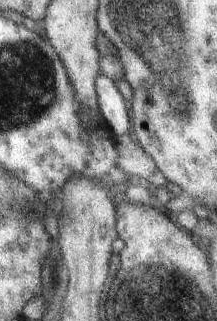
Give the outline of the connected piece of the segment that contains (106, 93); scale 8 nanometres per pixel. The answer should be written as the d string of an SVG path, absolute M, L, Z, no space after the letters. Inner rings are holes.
M99 74L96 79L96 94L100 118L115 136L131 132L126 101L108 77Z

